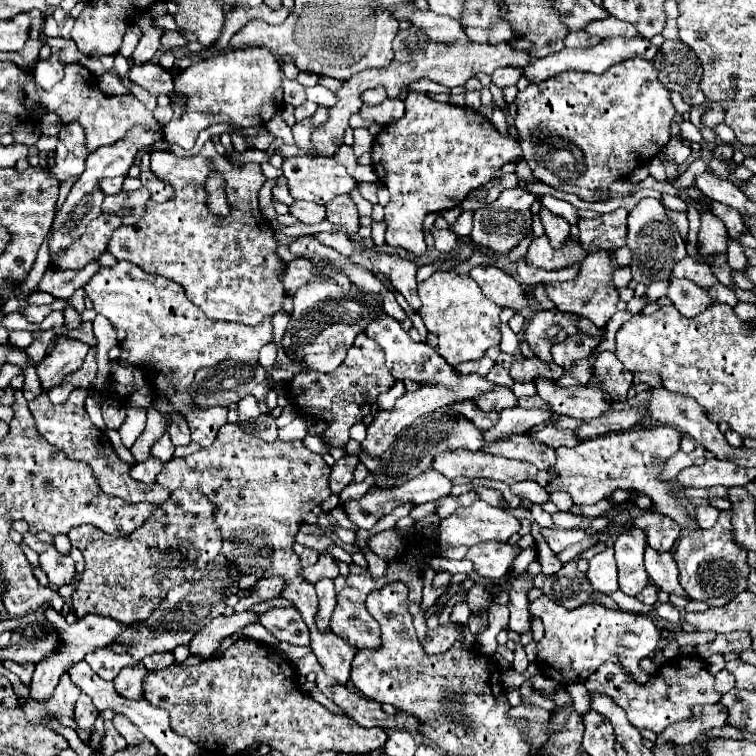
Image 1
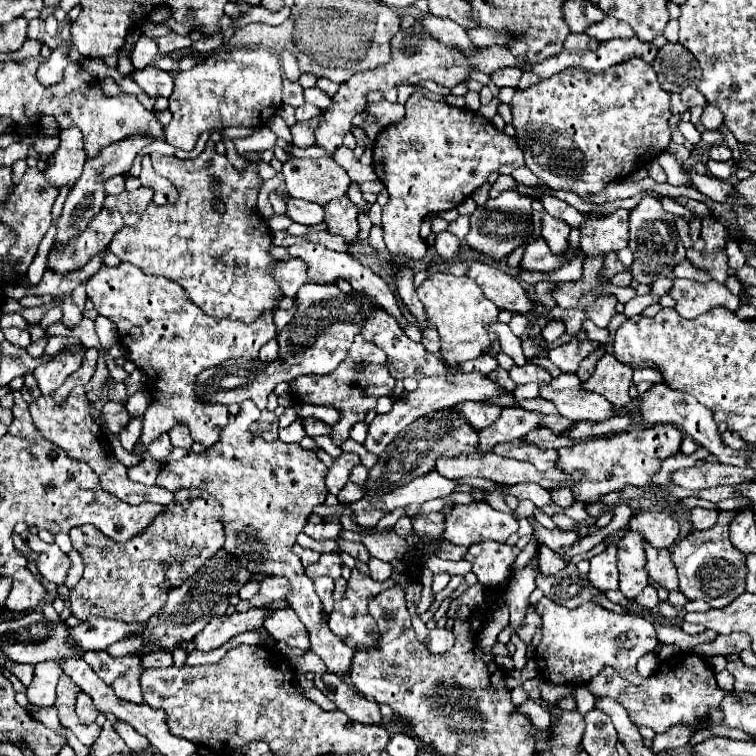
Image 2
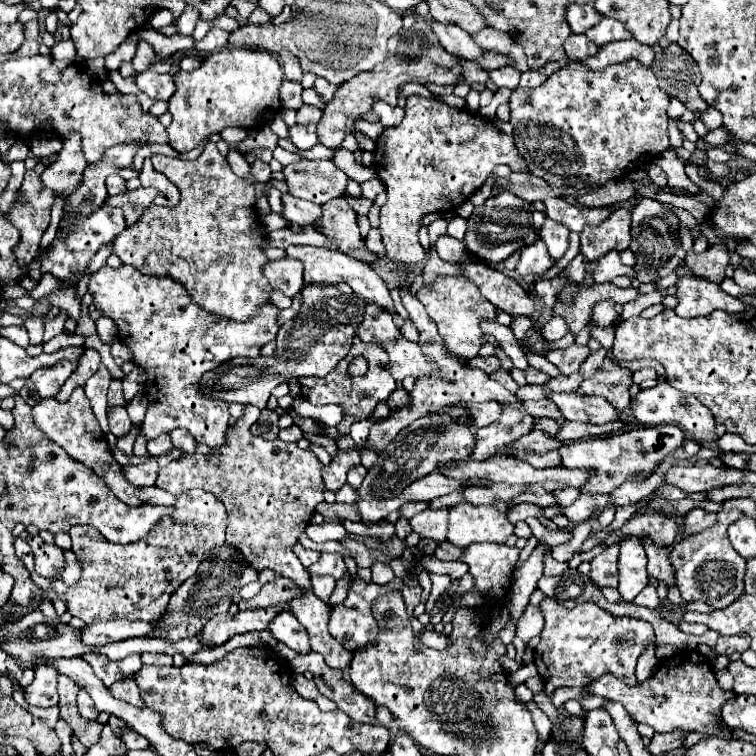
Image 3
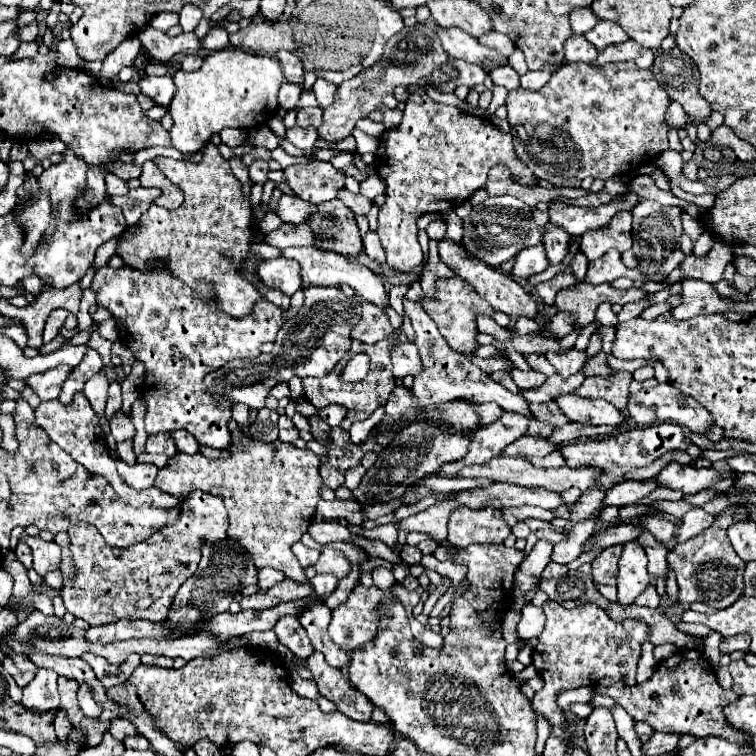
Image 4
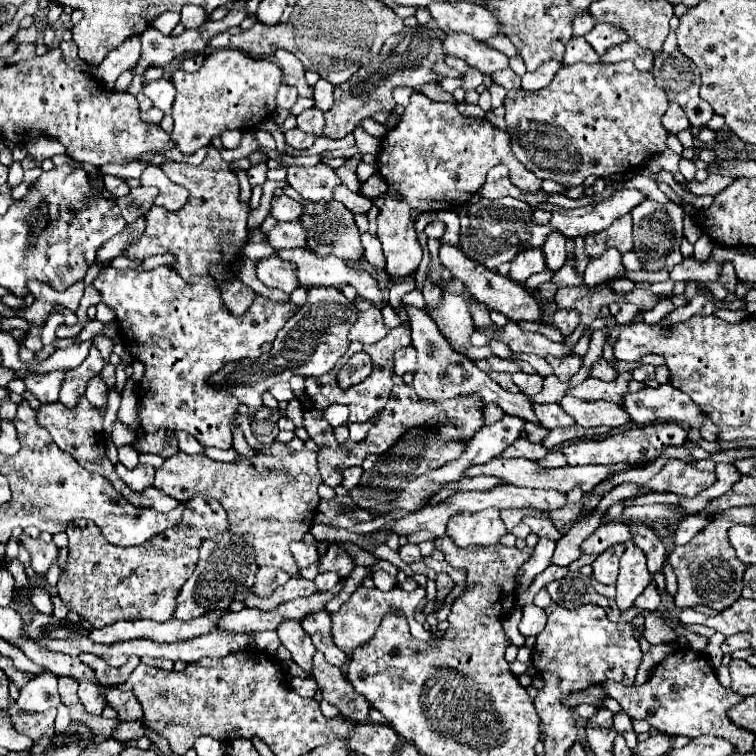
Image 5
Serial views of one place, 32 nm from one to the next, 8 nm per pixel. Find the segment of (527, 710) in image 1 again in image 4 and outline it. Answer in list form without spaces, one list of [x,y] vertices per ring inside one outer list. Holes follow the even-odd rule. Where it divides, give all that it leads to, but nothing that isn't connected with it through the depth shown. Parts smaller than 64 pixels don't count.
[[[536,712],[536,725],[537,725],[537,741],[535,746],[535,752],[537,755],[542,755],[542,750],[544,750],[544,742],[548,738],[548,732],[550,732],[550,726],[548,722]]]

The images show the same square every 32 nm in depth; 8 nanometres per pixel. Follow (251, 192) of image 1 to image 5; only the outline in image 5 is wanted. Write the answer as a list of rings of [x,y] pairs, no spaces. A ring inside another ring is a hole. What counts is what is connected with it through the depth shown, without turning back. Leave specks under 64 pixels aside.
[[[212,145],[208,146],[208,156],[202,166],[188,166],[173,160],[165,161],[162,172],[170,176],[172,182],[184,186],[190,192],[188,204],[179,210],[169,212],[166,208],[153,205],[146,212],[146,230],[144,234],[128,246],[126,256],[134,260],[144,260],[154,254],[174,254],[176,264],[172,266],[186,282],[200,274],[208,276],[210,264],[236,266],[238,252],[248,242],[248,206],[238,200],[238,176],[228,168],[228,162],[222,160],[220,152]],[[240,280],[220,284],[220,292],[222,292],[222,300],[224,300],[226,308],[236,316],[242,316],[256,298],[256,292],[248,286],[244,286]]]

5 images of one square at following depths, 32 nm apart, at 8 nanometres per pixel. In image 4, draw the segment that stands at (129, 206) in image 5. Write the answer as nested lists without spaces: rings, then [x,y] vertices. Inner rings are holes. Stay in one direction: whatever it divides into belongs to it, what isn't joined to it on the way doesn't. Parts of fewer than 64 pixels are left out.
[[[134,188],[130,190],[126,196],[114,196],[110,198],[116,206],[120,206],[124,218],[126,218],[126,224],[128,226],[134,226],[140,216],[150,208],[150,204],[154,202],[154,198],[160,194],[158,188]]]

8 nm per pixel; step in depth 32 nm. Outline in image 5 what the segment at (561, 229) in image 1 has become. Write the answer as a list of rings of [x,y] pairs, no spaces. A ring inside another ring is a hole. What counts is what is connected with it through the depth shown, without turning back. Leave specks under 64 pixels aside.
[[[552,232],[544,244],[544,258],[546,258],[546,270],[558,272],[566,262],[566,238],[560,232]]]

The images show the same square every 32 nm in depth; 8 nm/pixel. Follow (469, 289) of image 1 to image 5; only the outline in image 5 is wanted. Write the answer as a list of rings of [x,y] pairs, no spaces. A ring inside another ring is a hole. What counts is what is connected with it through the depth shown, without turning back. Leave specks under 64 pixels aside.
[[[450,280],[446,286],[448,292],[444,292],[444,304],[434,312],[434,320],[440,332],[452,340],[452,344],[462,346],[468,344],[468,338],[474,332],[474,322],[468,310],[472,296],[458,280]]]

